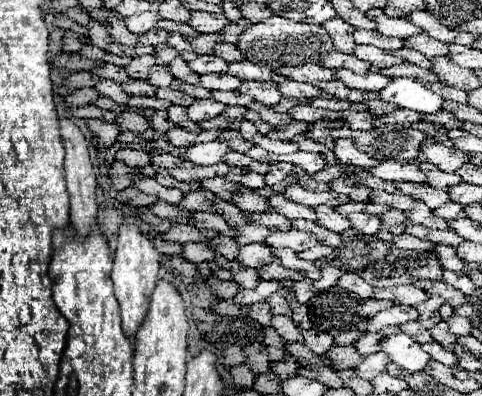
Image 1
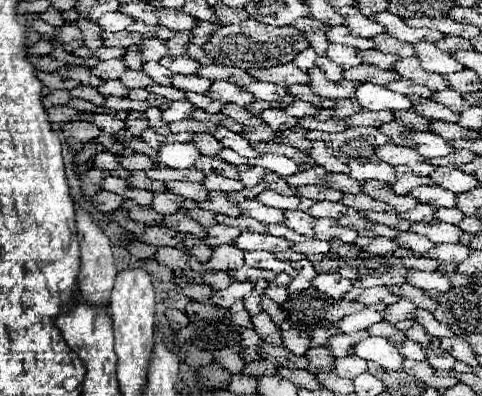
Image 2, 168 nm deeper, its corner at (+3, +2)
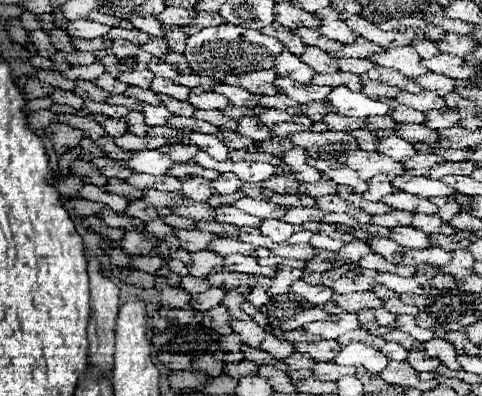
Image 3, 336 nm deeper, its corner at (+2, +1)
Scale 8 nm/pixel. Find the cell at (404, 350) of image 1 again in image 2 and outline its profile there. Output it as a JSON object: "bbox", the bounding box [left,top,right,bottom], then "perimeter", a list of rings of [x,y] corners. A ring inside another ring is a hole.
{"bbox":[351,336,403,370],"perimeter":[[[367,336],[361,342],[357,342],[351,354],[363,360],[371,360],[385,370],[401,370],[401,362],[403,362],[401,354],[389,340],[375,338],[375,336]]]}

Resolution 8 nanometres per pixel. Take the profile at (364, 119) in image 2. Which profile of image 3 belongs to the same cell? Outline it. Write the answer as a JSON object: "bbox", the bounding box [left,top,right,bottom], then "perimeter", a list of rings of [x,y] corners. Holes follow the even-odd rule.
{"bbox":[324,113,366,131],"perimeter":[[[328,113],[324,117],[324,121],[330,125],[332,131],[354,131],[354,129],[366,127],[366,119],[346,117],[346,115],[338,115],[338,113]]]}

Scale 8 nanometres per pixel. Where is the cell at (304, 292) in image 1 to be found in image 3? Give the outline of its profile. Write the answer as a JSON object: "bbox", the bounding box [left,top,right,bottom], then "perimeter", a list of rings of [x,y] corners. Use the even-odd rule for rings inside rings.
{"bbox":[248,285,270,305],"perimeter":[[[256,285],[256,287],[252,289],[252,293],[248,295],[248,299],[250,299],[254,305],[264,305],[264,303],[270,301],[270,295],[268,295],[268,291],[266,291],[262,285]]]}

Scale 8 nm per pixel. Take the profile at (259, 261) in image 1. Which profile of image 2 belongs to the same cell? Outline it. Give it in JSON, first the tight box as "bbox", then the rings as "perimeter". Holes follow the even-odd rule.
{"bbox":[205,246,245,270],"perimeter":[[[221,246],[221,248],[213,248],[213,256],[209,258],[209,262],[205,264],[211,270],[237,270],[241,266],[245,266],[243,262],[243,250],[233,248],[233,246]]]}

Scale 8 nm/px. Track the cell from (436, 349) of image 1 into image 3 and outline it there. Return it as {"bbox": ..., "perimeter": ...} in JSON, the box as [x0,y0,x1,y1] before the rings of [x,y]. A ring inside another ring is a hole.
{"bbox":[382,343,408,359],"perimeter":[[[386,343],[382,347],[382,353],[388,355],[388,359],[408,359],[408,351],[400,343]]]}

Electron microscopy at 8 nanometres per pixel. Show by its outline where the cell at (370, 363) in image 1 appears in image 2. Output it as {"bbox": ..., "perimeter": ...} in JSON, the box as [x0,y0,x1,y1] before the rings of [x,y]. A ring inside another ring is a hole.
{"bbox":[333,356,367,378],"perimeter":[[[353,356],[335,360],[335,366],[333,366],[333,372],[337,372],[337,374],[343,376],[343,378],[359,376],[359,374],[365,372],[365,370],[367,370],[367,362],[365,362],[365,360],[357,360],[357,358],[353,358]]]}

